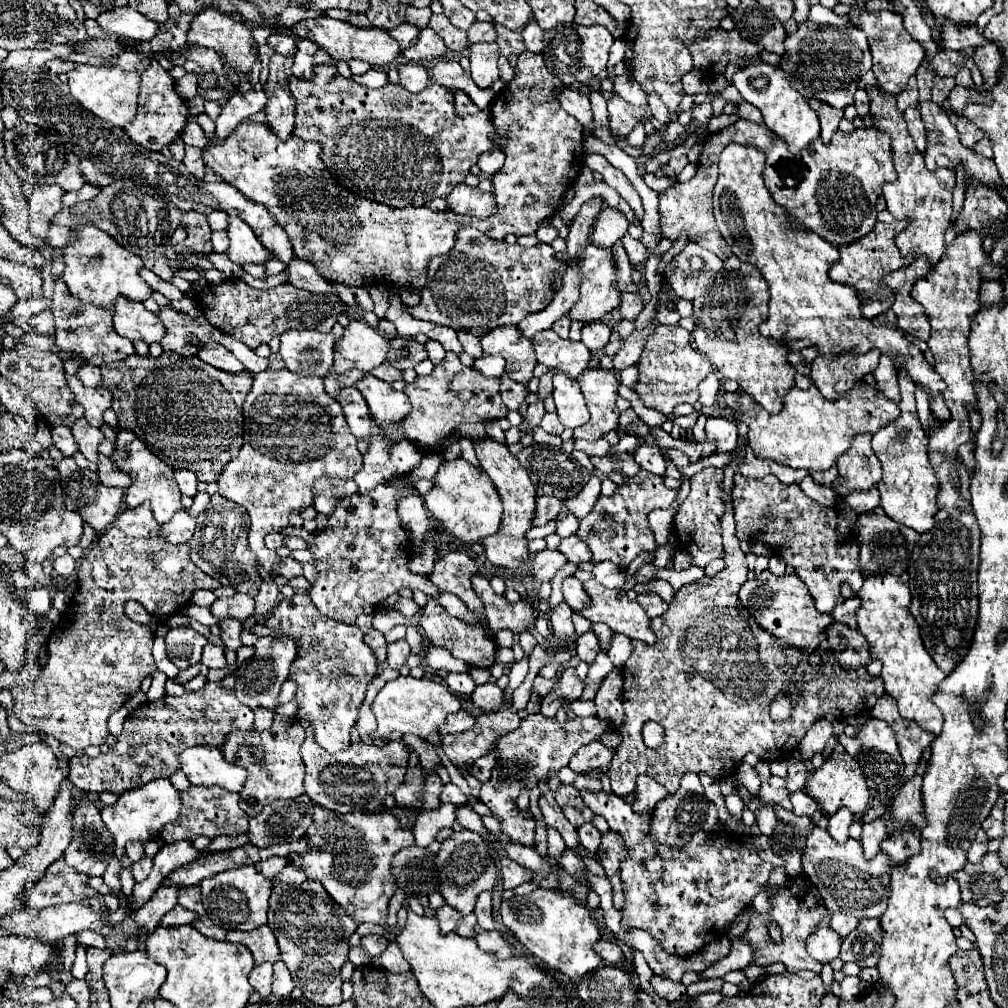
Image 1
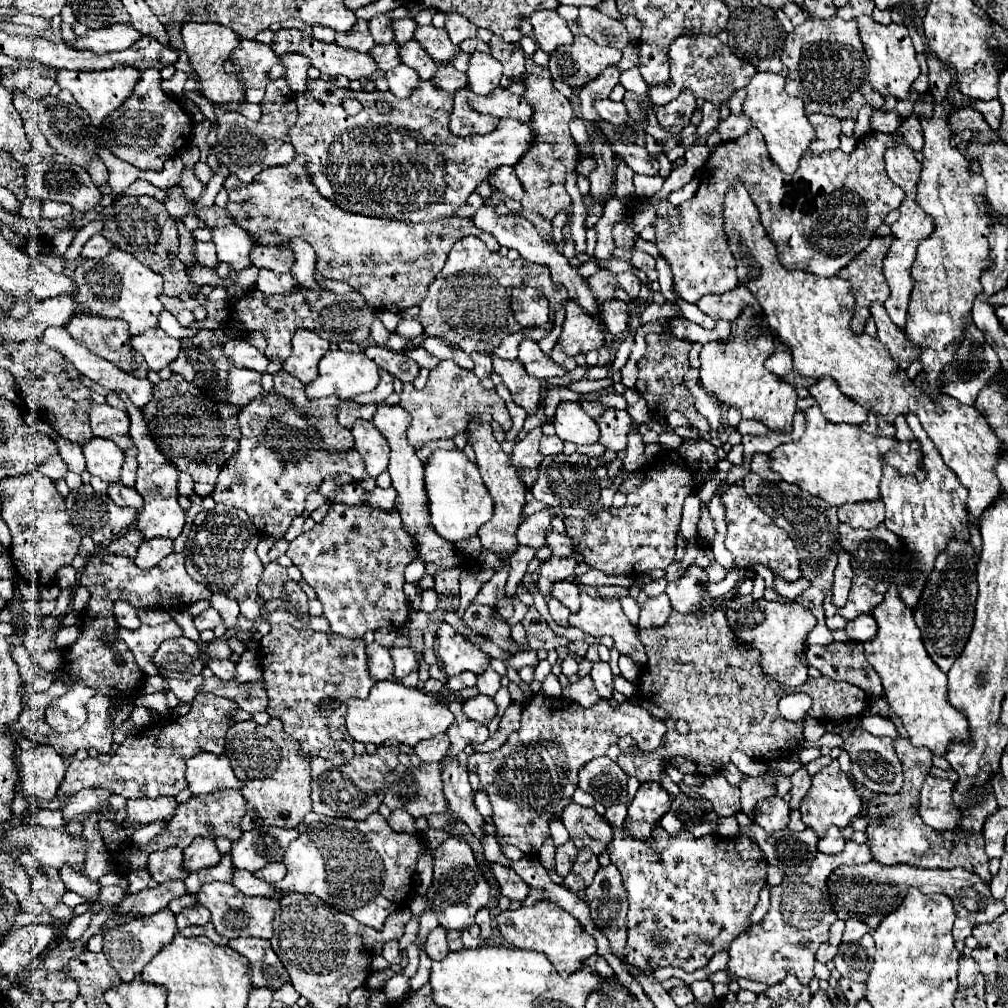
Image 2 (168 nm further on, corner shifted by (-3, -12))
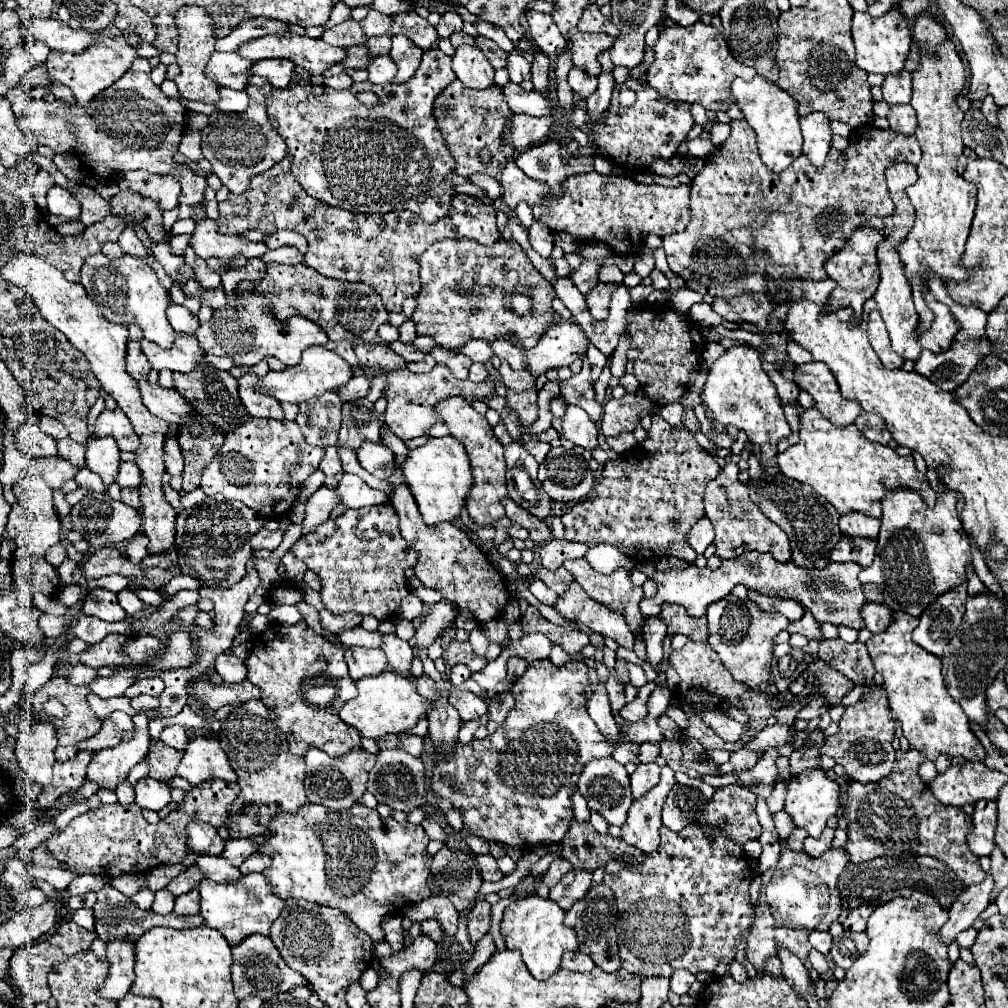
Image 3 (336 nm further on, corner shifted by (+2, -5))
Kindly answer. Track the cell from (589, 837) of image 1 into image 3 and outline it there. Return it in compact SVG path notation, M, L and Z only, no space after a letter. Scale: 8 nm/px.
M570 869L556 887L550 889L550 899L556 901L562 909L570 909L574 901L582 899L592 885L592 871Z

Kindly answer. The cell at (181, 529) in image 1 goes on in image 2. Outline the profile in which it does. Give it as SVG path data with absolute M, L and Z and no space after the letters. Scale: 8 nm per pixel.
M153 538L153 540L143 540L139 550L137 550L137 566L141 570L149 570L153 566L159 564L159 560L163 560L165 556L169 556L173 552L173 540L169 538Z

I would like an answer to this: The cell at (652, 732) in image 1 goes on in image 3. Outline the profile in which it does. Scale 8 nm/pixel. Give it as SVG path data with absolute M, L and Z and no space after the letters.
M550 659L534 661L524 677L520 677L514 687L512 695L516 699L514 707L510 709L502 727L488 735L482 741L470 741L468 745L456 745L454 755L450 757L436 757L432 789L440 797L450 797L456 809L462 809L462 817L468 829L476 837L486 841L498 841L510 847L528 849L540 843L558 843L572 819L572 795L576 791L578 777L582 767L598 757L610 757L610 753L626 741L632 743L654 743L660 745L664 741L664 733L658 725L658 719L664 715L670 703L670 689L666 685L658 685L656 691L648 699L648 715L636 723L624 721L618 725L620 739L616 743L608 741L598 725L590 719L586 711L586 693L584 687L588 685L588 667L582 661L572 661L564 667L554 667Z

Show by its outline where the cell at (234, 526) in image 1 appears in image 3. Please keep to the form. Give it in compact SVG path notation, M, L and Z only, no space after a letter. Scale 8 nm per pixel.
M206 497L200 505L184 509L176 521L176 549L182 573L194 577L204 587L232 587L246 575L246 563L252 557L250 541L262 525L262 517L240 501Z

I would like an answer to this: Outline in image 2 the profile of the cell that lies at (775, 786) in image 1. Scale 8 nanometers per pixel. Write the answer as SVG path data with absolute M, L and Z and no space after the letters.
M781 798L761 800L757 802L753 816L753 822L759 824L767 834L775 834L789 824L789 804Z

